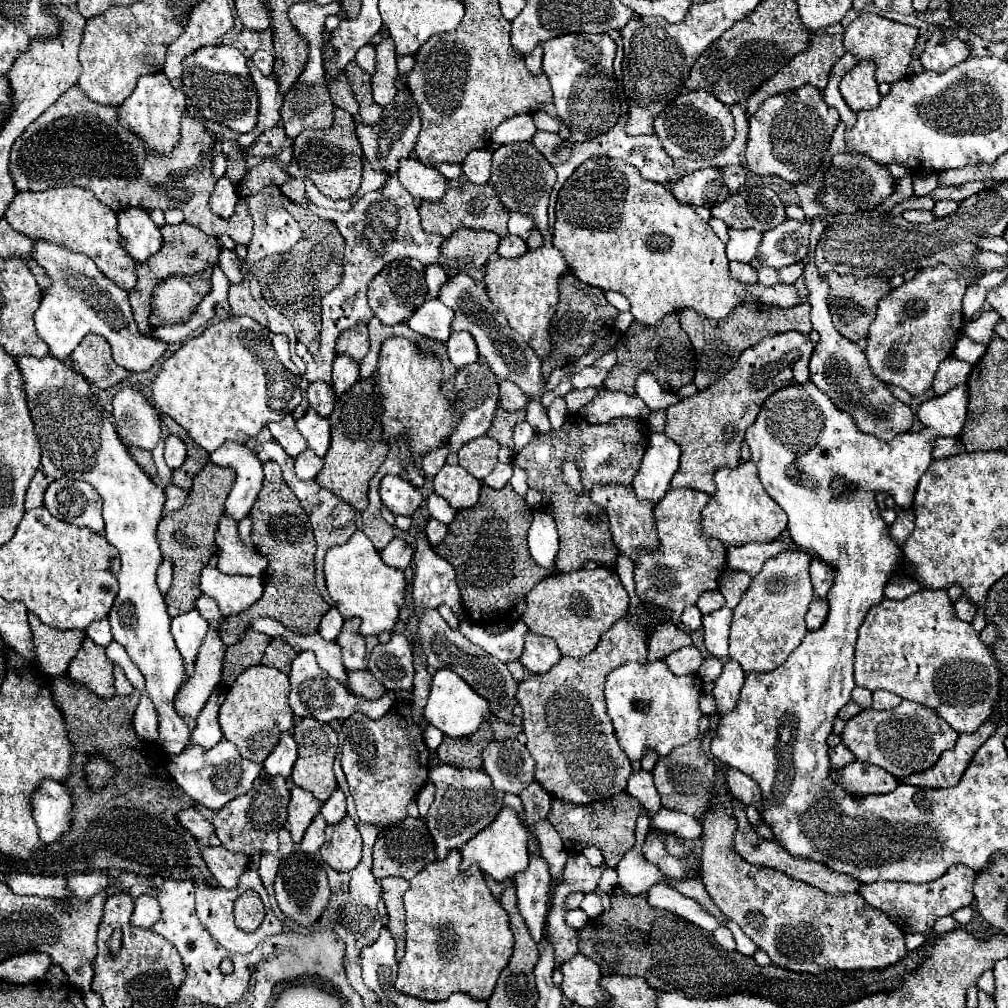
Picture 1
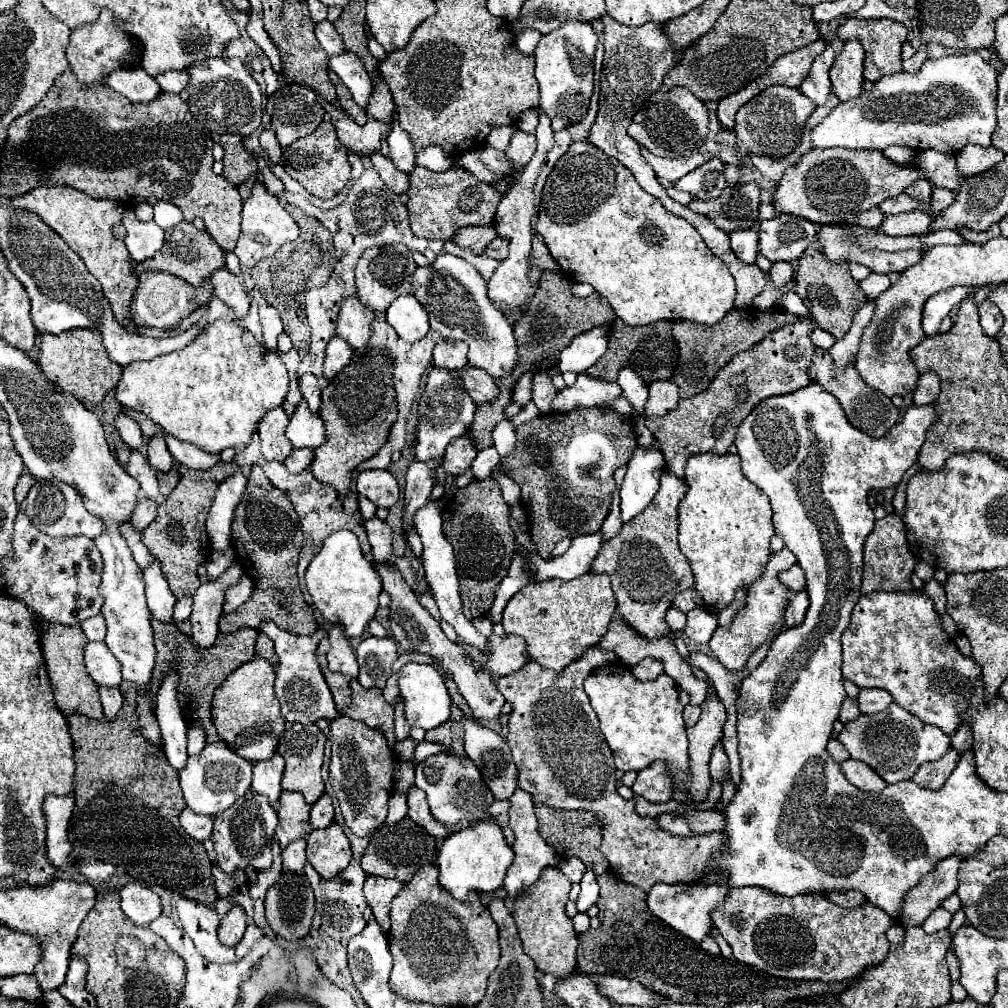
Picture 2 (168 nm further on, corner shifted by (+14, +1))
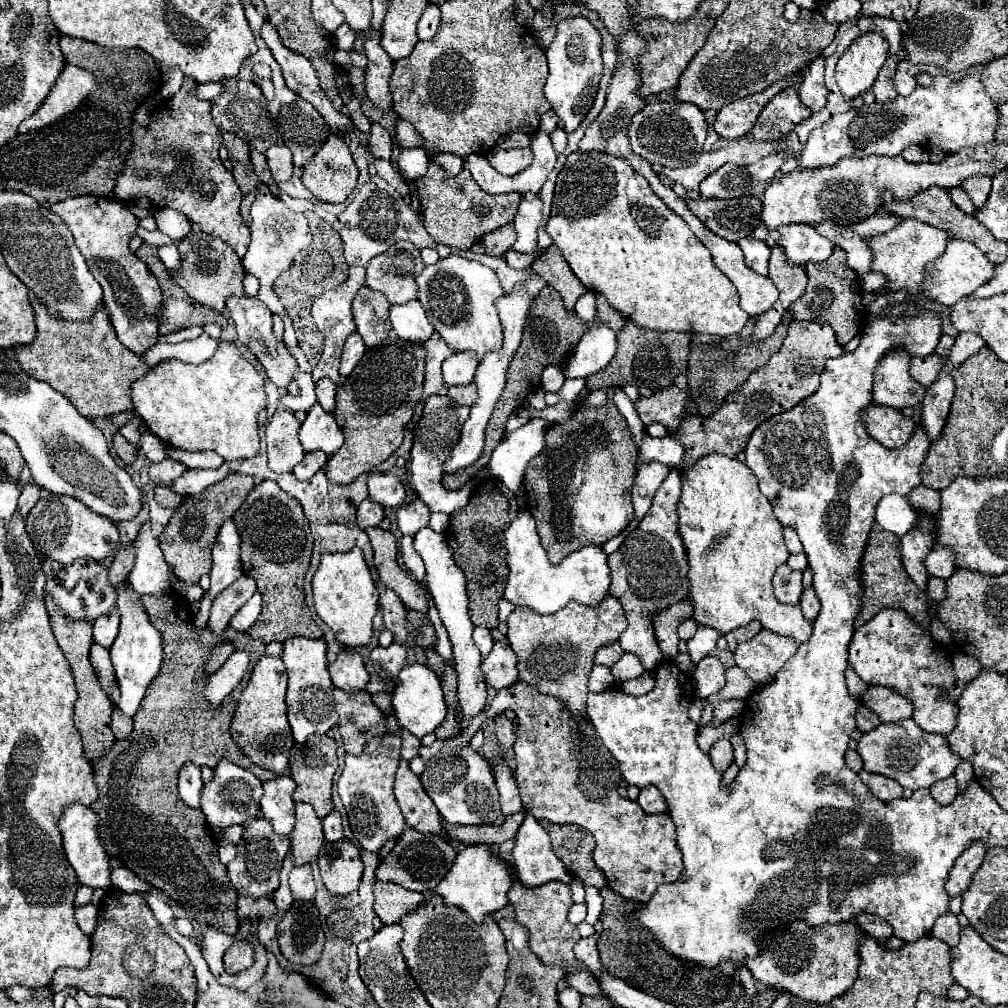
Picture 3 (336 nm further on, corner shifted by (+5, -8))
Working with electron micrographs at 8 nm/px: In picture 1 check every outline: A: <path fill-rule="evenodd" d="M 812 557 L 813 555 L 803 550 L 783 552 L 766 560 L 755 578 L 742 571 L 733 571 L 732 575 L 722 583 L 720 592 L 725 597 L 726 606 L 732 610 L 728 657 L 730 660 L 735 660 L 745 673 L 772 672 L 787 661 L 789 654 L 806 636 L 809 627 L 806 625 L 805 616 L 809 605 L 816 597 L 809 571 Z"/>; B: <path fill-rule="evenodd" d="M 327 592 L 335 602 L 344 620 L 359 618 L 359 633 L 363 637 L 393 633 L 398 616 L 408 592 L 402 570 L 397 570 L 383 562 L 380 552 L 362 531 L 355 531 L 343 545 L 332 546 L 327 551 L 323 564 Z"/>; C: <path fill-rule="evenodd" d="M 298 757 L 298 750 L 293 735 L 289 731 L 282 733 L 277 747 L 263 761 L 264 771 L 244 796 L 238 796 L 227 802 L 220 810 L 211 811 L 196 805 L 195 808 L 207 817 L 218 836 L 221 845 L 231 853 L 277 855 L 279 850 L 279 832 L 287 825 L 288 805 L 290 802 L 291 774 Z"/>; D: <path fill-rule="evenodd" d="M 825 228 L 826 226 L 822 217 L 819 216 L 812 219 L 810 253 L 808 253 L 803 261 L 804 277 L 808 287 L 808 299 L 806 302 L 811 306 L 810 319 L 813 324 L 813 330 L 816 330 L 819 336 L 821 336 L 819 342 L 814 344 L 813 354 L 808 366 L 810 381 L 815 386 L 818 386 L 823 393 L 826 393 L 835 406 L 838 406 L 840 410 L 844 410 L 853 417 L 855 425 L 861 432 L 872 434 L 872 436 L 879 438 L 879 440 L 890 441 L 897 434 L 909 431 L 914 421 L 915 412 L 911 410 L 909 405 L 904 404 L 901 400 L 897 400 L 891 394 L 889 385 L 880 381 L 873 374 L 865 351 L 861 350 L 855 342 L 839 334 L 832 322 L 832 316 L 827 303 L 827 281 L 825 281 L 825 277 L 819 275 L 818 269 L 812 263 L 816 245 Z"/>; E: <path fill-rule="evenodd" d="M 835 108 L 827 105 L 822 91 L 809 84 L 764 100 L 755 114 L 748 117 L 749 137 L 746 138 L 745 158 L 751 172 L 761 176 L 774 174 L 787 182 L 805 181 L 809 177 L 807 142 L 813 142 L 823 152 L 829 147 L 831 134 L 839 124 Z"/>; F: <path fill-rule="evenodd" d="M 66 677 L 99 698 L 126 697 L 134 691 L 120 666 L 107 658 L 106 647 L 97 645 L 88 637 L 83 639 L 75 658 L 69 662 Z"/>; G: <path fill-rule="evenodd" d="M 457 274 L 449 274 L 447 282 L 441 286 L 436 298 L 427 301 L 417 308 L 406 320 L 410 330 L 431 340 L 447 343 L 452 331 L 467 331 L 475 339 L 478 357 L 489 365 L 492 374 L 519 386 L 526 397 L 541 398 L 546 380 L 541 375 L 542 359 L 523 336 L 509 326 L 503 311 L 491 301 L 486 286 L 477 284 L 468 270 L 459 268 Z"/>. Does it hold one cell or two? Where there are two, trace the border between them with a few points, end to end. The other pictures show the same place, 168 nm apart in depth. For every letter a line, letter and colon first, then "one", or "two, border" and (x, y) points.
A: two, border (752, 578), (745, 592), (740, 597), (738, 604), (732, 610)
B: one
C: two, border (263, 772), (269, 776), (281, 776), (289, 782)
D: one
E: one
F: two, border (114, 665), (113, 685), (116, 694)
G: two, border (436, 297), (453, 313), (450, 321), (450, 328), (452, 330)

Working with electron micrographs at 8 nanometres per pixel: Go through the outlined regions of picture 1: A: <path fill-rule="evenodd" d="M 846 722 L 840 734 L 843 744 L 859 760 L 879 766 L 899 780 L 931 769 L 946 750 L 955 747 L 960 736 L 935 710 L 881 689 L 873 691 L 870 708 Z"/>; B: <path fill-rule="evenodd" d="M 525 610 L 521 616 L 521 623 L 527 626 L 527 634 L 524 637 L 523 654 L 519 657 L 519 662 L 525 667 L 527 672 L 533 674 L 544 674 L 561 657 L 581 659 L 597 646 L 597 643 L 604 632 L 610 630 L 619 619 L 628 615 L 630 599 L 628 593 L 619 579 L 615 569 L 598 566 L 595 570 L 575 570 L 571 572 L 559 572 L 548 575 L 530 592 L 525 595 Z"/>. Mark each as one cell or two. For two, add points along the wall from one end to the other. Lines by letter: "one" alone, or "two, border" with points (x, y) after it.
A: two, border (902, 699), (897, 706), (890, 709), (879, 710), (870, 708)
B: two, border (528, 631), (550, 637), (562, 656)

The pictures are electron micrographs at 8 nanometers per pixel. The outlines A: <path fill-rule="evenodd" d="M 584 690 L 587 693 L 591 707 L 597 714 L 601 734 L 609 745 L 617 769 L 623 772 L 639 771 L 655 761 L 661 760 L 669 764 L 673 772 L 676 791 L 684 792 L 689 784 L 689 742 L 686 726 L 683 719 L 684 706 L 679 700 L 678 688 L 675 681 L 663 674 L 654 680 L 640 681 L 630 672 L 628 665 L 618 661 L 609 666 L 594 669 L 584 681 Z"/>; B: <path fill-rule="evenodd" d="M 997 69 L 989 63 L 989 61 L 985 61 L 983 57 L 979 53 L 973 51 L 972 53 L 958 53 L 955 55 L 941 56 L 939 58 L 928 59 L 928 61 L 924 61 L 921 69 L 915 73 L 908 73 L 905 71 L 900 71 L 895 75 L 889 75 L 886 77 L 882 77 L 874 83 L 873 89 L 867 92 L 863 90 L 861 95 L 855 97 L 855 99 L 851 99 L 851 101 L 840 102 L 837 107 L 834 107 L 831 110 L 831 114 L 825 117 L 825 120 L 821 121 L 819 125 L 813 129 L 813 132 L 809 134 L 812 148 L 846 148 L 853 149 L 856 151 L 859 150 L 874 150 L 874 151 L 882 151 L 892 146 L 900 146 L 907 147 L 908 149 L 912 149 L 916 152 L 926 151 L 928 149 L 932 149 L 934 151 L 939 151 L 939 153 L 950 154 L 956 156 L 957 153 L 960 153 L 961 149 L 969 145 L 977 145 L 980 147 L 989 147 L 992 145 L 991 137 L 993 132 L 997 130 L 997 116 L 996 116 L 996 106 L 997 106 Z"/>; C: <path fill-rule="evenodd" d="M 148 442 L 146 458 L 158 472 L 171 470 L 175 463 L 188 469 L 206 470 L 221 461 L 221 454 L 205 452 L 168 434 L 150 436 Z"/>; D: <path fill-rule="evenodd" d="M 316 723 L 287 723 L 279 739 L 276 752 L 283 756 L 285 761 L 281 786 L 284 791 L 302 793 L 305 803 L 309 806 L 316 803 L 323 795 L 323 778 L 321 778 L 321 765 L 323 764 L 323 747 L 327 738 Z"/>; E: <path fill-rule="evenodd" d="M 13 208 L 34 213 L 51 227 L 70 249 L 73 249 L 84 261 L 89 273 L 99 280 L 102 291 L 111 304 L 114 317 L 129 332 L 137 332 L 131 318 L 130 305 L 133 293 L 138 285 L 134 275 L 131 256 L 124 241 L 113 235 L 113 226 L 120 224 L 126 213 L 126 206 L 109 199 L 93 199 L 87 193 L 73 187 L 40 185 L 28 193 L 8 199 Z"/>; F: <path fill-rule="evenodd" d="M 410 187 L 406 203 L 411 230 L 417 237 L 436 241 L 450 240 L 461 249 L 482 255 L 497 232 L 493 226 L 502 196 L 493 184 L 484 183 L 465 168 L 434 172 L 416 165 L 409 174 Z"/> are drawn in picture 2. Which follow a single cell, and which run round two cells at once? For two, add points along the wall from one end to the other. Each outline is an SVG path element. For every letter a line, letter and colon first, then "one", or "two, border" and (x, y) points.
A: one
B: one
C: two, border (164, 436), (166, 448), (175, 462)
D: one
E: one
F: two, border (491, 226), (463, 226), (452, 235), (450, 240)

